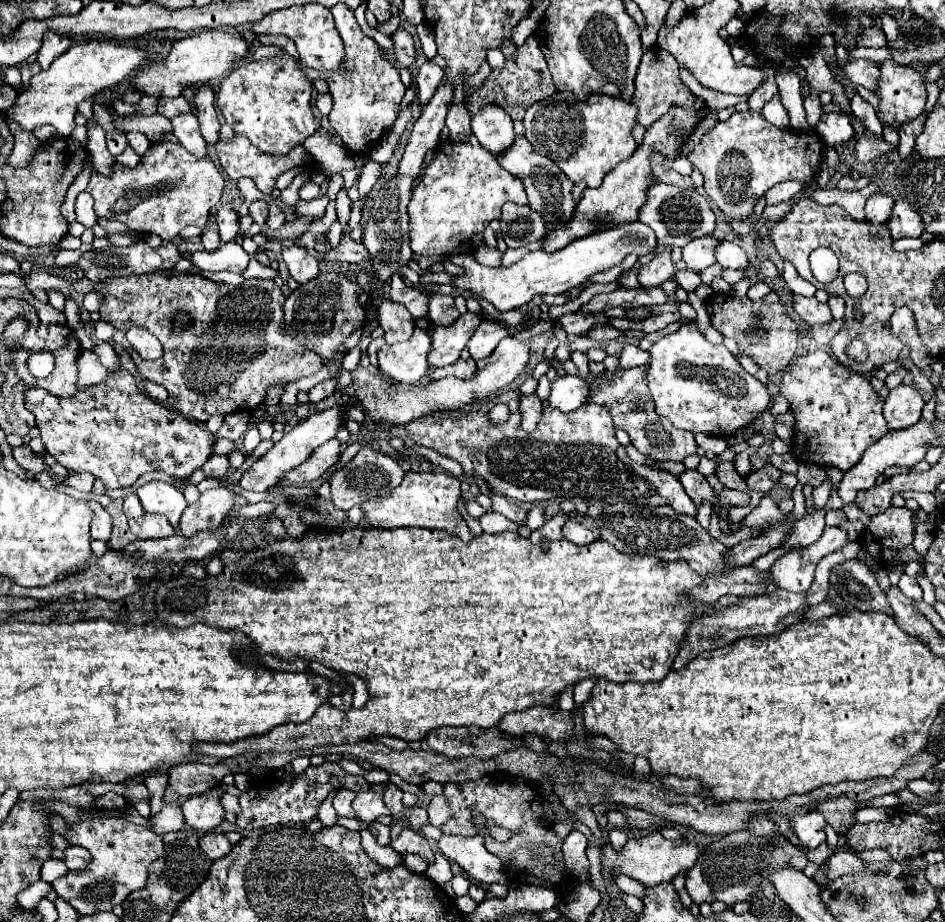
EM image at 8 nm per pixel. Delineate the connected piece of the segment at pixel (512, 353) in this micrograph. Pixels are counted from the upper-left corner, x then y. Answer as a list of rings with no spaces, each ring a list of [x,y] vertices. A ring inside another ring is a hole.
[[[363,333],[363,339],[359,341],[363,357],[361,357],[359,367],[351,373],[353,375],[351,385],[355,389],[355,397],[365,407],[367,417],[373,423],[383,423],[383,425],[407,425],[419,417],[427,417],[433,413],[453,413],[467,405],[473,405],[475,401],[483,401],[489,395],[513,383],[513,379],[523,373],[529,361],[529,343],[517,341],[515,333],[511,333],[495,347],[491,357],[477,361],[477,373],[471,381],[463,381],[457,377],[445,377],[441,381],[431,381],[431,383],[425,381],[417,385],[387,385],[387,381],[383,381],[383,375],[379,373],[379,367],[371,365],[367,359],[369,341],[371,341],[369,333]]]

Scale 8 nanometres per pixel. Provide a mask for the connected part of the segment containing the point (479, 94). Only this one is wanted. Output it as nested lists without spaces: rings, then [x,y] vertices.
[[[531,35],[523,45],[517,47],[517,53],[511,59],[507,59],[507,63],[505,63],[505,67],[501,71],[491,71],[491,75],[487,77],[483,87],[469,95],[467,111],[473,115],[473,113],[479,111],[479,107],[483,107],[487,103],[497,103],[513,119],[523,119],[527,107],[531,107],[535,101],[541,101],[541,99],[553,95],[553,93],[555,93],[555,85],[551,81],[551,73],[547,69],[545,57],[543,57],[543,53],[539,49],[539,43]]]

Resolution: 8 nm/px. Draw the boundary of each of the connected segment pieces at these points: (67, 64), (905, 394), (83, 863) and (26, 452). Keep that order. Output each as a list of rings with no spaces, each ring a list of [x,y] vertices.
[[[87,41],[83,45],[73,45],[57,57],[47,71],[41,71],[31,77],[29,89],[21,91],[15,103],[1,113],[9,119],[19,123],[23,131],[33,131],[41,125],[53,125],[61,137],[69,137],[75,129],[75,111],[81,101],[91,95],[101,93],[107,87],[113,87],[121,81],[127,81],[135,73],[135,69],[147,63],[147,55],[135,47],[115,45],[115,41]]]
[[[901,383],[899,387],[891,389],[885,399],[883,415],[891,429],[907,429],[921,421],[921,409],[925,401],[921,393],[913,385]]]
[[[65,847],[63,849],[63,863],[69,867],[69,869],[85,869],[89,863],[91,863],[91,855],[87,849],[83,847]]]
[[[11,447],[13,449],[13,459],[27,471],[31,473],[41,473],[47,469],[43,457],[39,457],[37,453],[33,453],[29,447]]]

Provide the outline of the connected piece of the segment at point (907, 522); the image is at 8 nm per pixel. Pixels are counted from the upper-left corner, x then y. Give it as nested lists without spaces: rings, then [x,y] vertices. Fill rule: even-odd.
[[[889,507],[871,517],[863,535],[863,547],[879,563],[895,561],[905,565],[909,559],[919,559],[913,549],[913,531],[915,525],[911,521],[911,511],[905,507]]]

